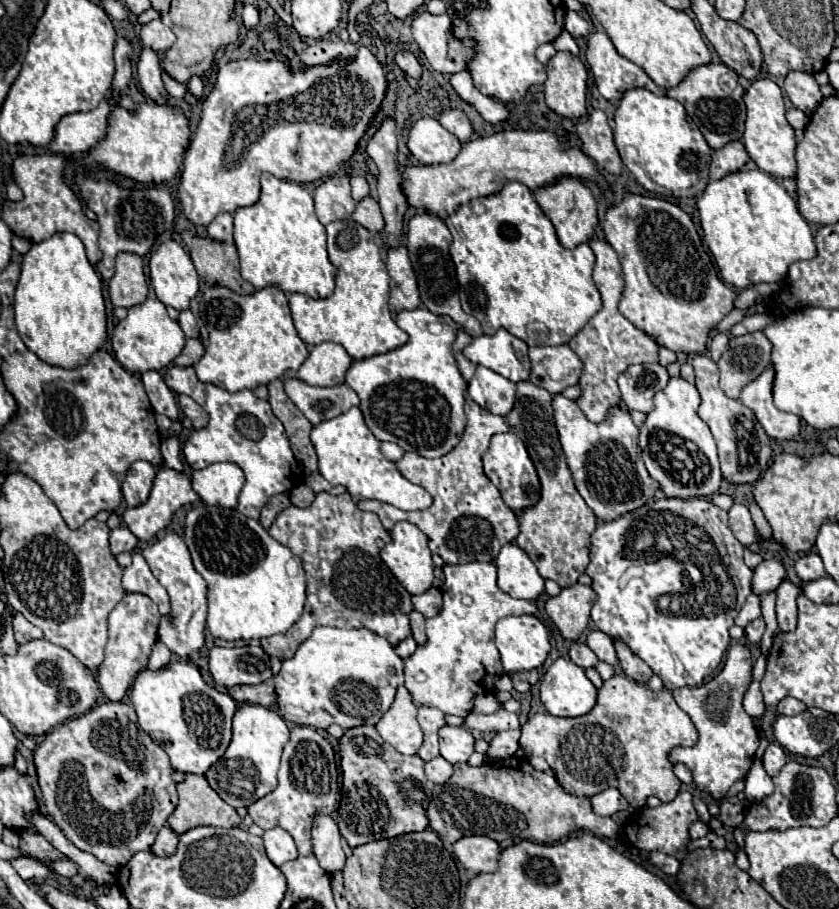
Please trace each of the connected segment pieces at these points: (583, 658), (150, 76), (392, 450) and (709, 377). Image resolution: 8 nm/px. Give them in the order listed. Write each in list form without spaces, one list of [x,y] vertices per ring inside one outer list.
[[[574,642],[570,648],[570,660],[580,666],[580,668],[594,668],[598,664],[598,658],[594,658],[594,652],[582,644],[582,642]]]
[[[142,48],[138,54],[138,82],[154,102],[168,102],[168,92],[160,76],[158,54],[150,48]]]
[[[382,442],[382,452],[390,462],[398,462],[404,454],[404,450],[398,444],[392,444],[392,442]]]
[[[692,356],[690,364],[694,366],[696,374],[696,388],[700,392],[700,408],[698,416],[708,424],[716,444],[718,444],[718,456],[722,466],[722,478],[730,484],[754,484],[758,478],[762,478],[764,470],[768,468],[768,460],[772,456],[770,438],[762,432],[762,428],[756,424],[754,412],[746,408],[740,400],[726,398],[718,386],[718,364],[708,356]]]

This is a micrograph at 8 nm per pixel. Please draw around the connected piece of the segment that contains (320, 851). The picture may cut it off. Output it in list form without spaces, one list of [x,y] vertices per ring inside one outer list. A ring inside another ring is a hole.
[[[320,814],[314,818],[312,846],[314,846],[314,856],[318,858],[318,864],[328,874],[334,874],[344,868],[346,856],[340,844],[340,832],[336,822],[330,816]]]

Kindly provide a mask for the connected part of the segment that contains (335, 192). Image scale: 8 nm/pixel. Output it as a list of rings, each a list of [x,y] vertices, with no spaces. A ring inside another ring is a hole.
[[[342,174],[324,180],[314,190],[314,208],[318,220],[326,226],[336,220],[348,220],[354,212],[354,200],[350,196],[350,176]]]

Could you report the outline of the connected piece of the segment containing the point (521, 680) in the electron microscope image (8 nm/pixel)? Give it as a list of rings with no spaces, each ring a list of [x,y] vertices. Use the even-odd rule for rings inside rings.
[[[528,670],[528,672],[516,672],[516,674],[512,674],[514,690],[520,692],[520,694],[528,692],[536,682],[538,682],[538,670]]]

